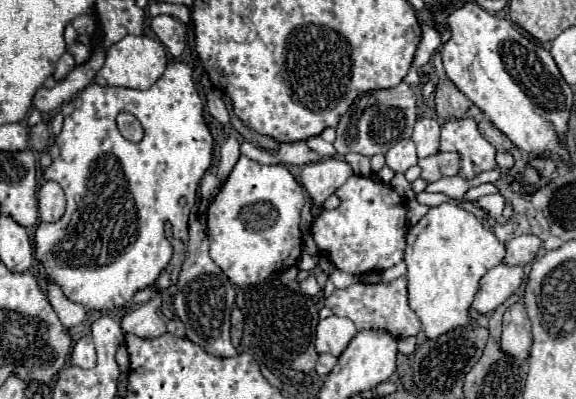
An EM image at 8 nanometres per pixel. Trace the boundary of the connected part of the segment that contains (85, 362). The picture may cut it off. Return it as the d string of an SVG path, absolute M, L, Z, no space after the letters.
M91 337L79 339L71 351L71 365L77 365L81 369L91 369L95 367L95 361L97 357L95 357L95 347L91 343Z

